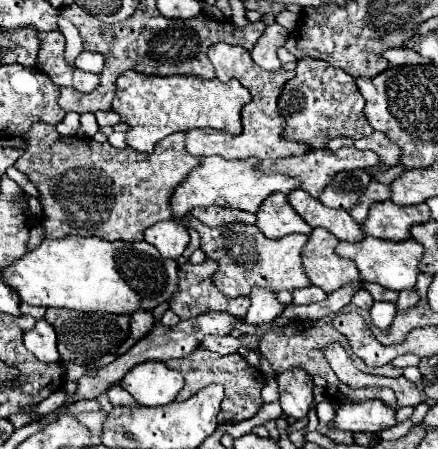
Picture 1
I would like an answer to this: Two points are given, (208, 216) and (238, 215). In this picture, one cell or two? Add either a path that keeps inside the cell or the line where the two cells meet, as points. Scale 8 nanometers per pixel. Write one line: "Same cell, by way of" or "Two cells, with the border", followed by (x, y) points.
Same cell, by way of (218, 219)

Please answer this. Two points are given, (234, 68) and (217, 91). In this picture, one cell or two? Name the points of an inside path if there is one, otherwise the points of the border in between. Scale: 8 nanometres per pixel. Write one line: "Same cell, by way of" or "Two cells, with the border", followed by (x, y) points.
Two cells, with the border (242, 123), (241, 111), (251, 100), (250, 92), (236, 79), (222, 82), (216, 77)

